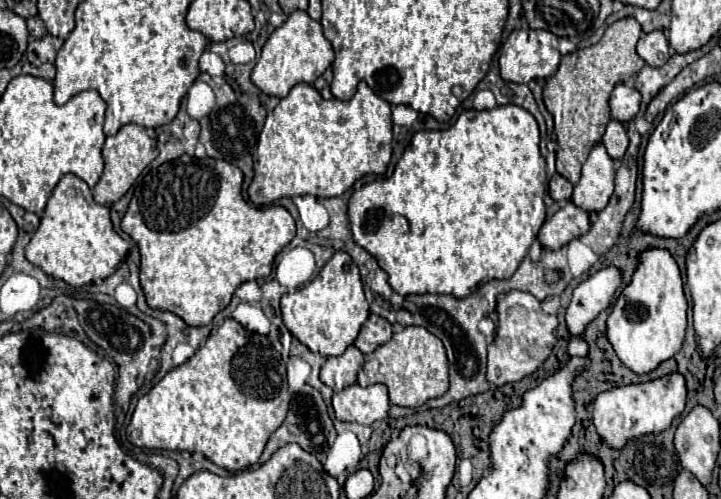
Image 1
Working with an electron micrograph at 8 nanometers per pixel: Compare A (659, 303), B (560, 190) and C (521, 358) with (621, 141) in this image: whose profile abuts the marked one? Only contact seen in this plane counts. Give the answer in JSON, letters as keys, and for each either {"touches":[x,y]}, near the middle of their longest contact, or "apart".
{"A":"apart","B":"apart","C":"apart"}

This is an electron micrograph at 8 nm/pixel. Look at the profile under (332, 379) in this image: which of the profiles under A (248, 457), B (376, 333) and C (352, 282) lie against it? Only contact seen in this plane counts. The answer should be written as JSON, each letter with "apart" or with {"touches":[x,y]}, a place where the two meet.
{"A":"apart","B":{"touches":[359,350]},"C":{"touches":[340,353]}}

